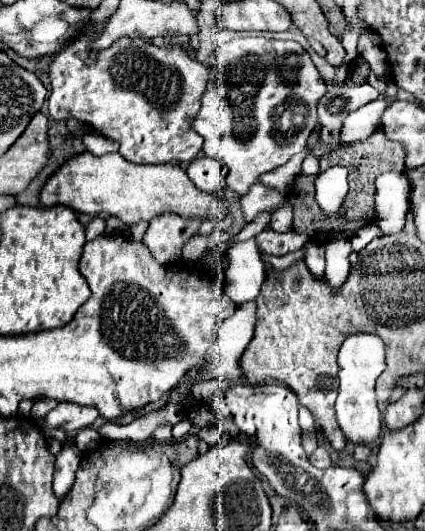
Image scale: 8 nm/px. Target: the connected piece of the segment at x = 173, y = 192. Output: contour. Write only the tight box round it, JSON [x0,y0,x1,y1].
[40,151,222,227]

